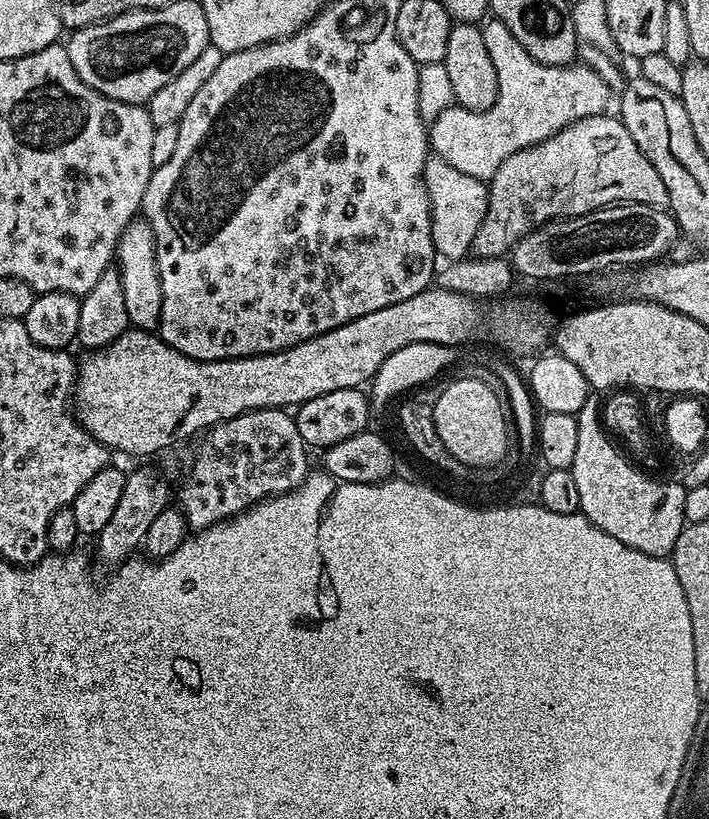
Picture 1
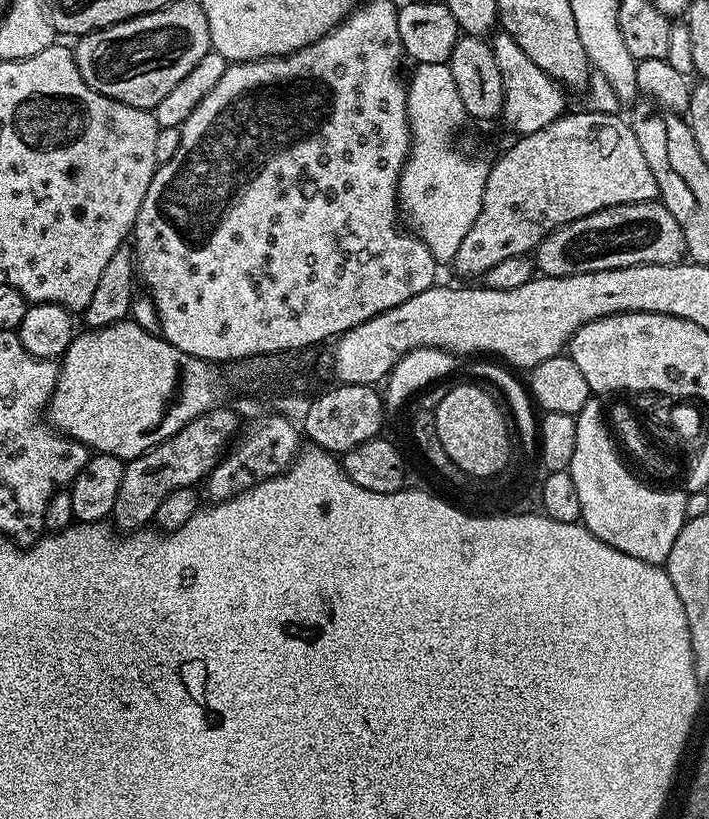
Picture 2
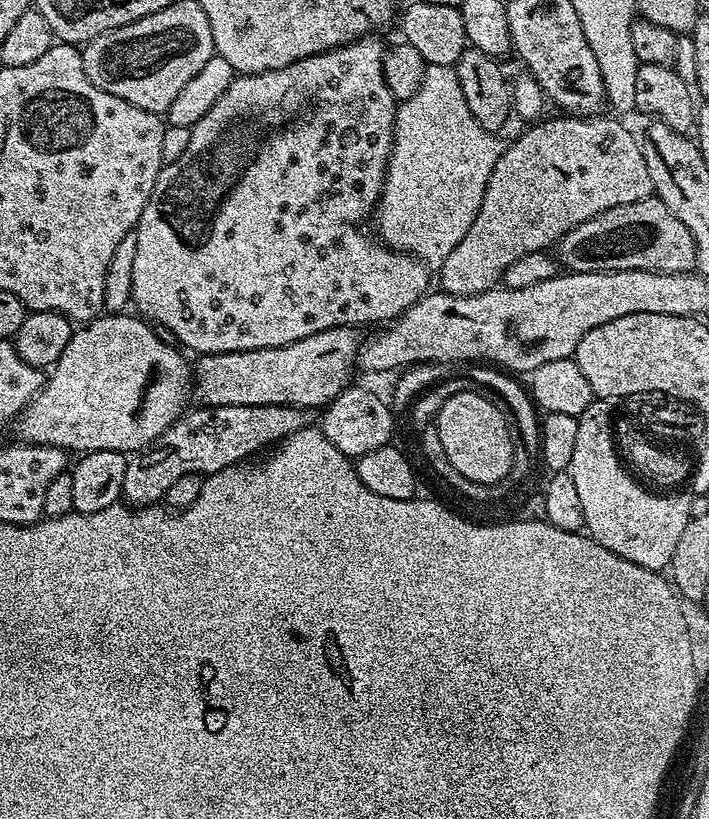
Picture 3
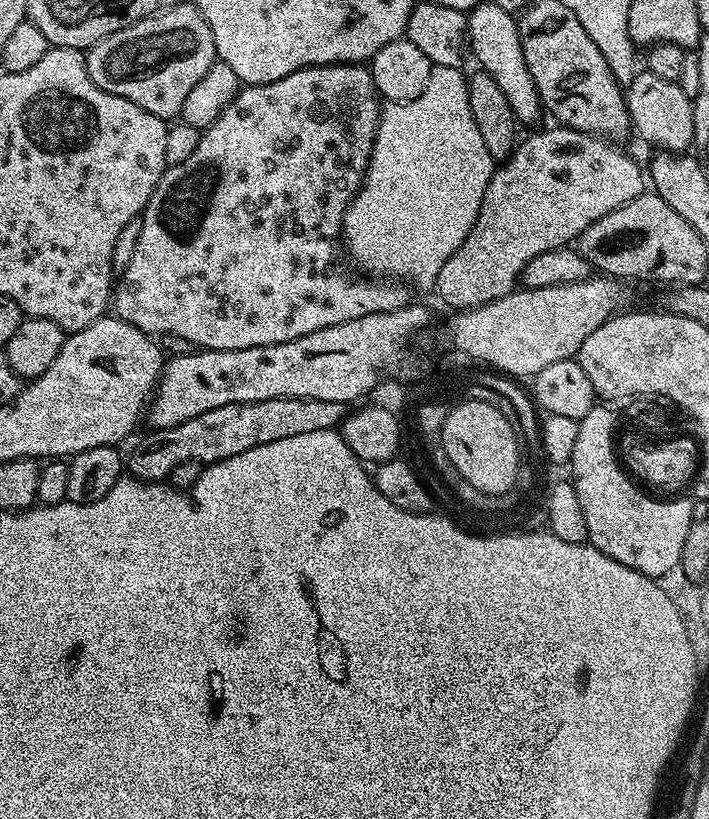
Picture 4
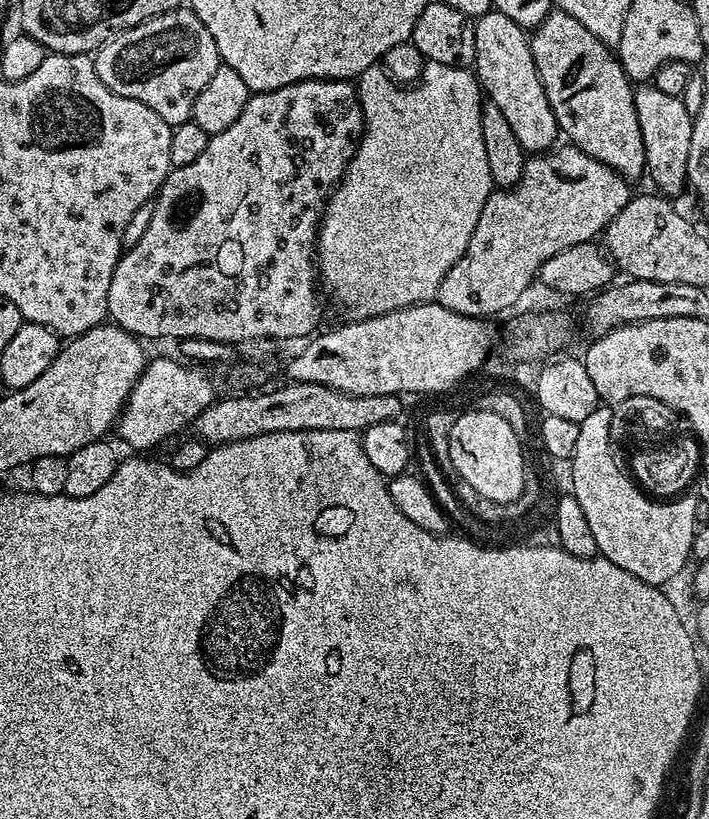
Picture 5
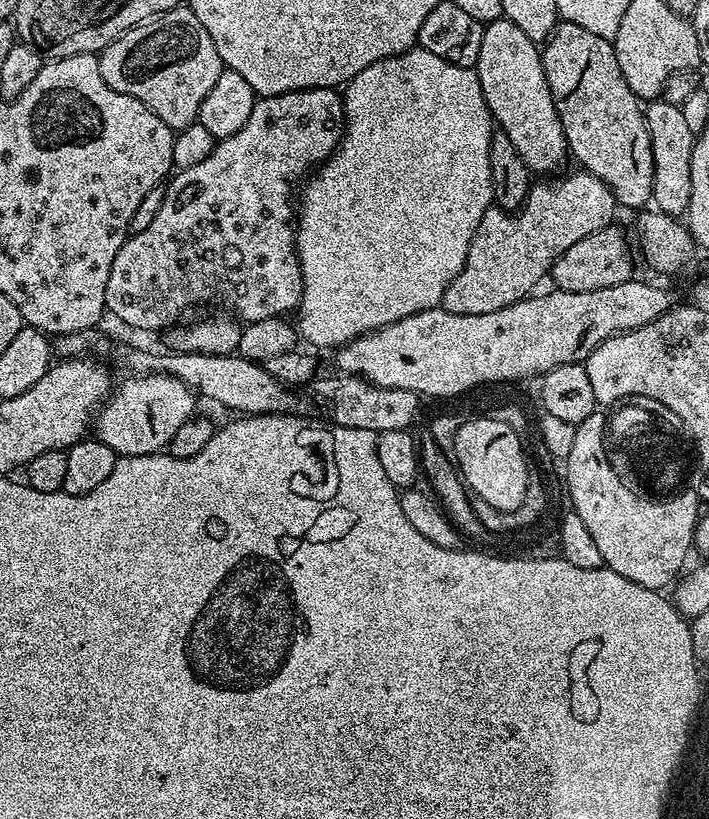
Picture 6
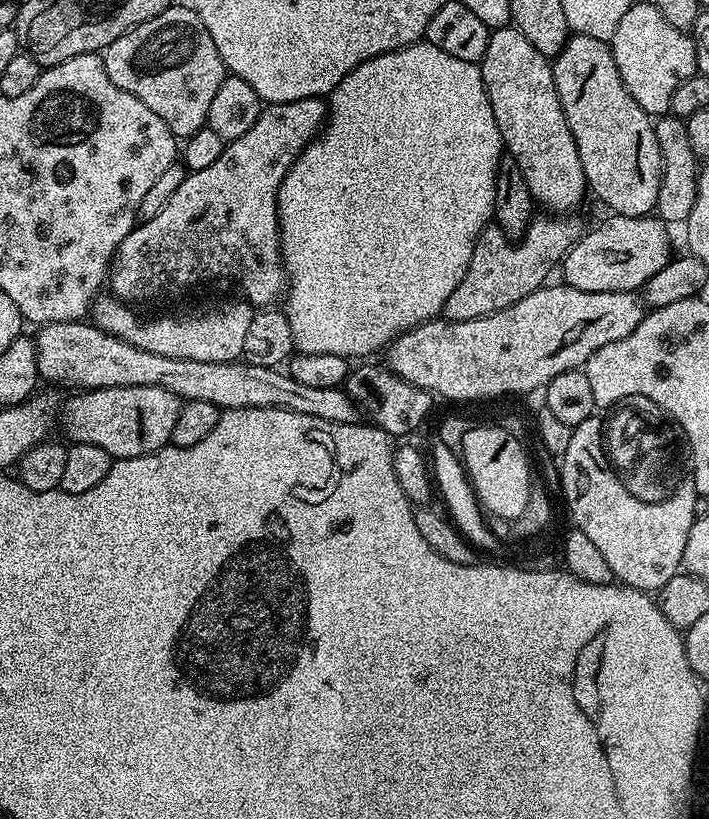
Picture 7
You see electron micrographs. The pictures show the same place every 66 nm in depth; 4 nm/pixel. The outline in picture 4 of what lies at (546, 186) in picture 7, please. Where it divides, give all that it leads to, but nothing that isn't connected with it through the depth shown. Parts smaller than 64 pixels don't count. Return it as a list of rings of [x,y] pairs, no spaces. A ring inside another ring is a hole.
[[[482,2],[477,8],[467,13],[468,43],[470,56],[477,60],[479,67],[489,72],[498,82],[498,90],[510,102],[510,110],[514,110],[517,121],[521,125],[532,124],[542,116],[540,95],[534,86],[534,78],[530,78],[530,70],[526,66],[526,58],[522,54],[520,41],[520,25],[513,13],[502,10],[502,6],[494,6],[490,2]]]

